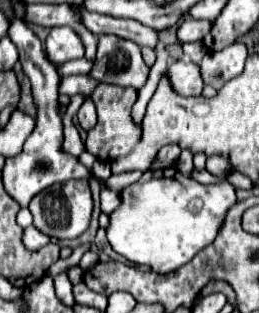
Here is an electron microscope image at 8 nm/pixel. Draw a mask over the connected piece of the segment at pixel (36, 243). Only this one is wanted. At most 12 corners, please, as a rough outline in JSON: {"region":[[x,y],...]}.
{"region":[[33,225],[23,233],[23,243],[31,251],[45,247],[51,239]]}

